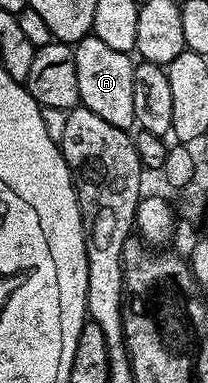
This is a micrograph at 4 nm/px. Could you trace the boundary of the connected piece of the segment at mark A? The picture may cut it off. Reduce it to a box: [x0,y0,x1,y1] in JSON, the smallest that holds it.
[74,33,136,129]

